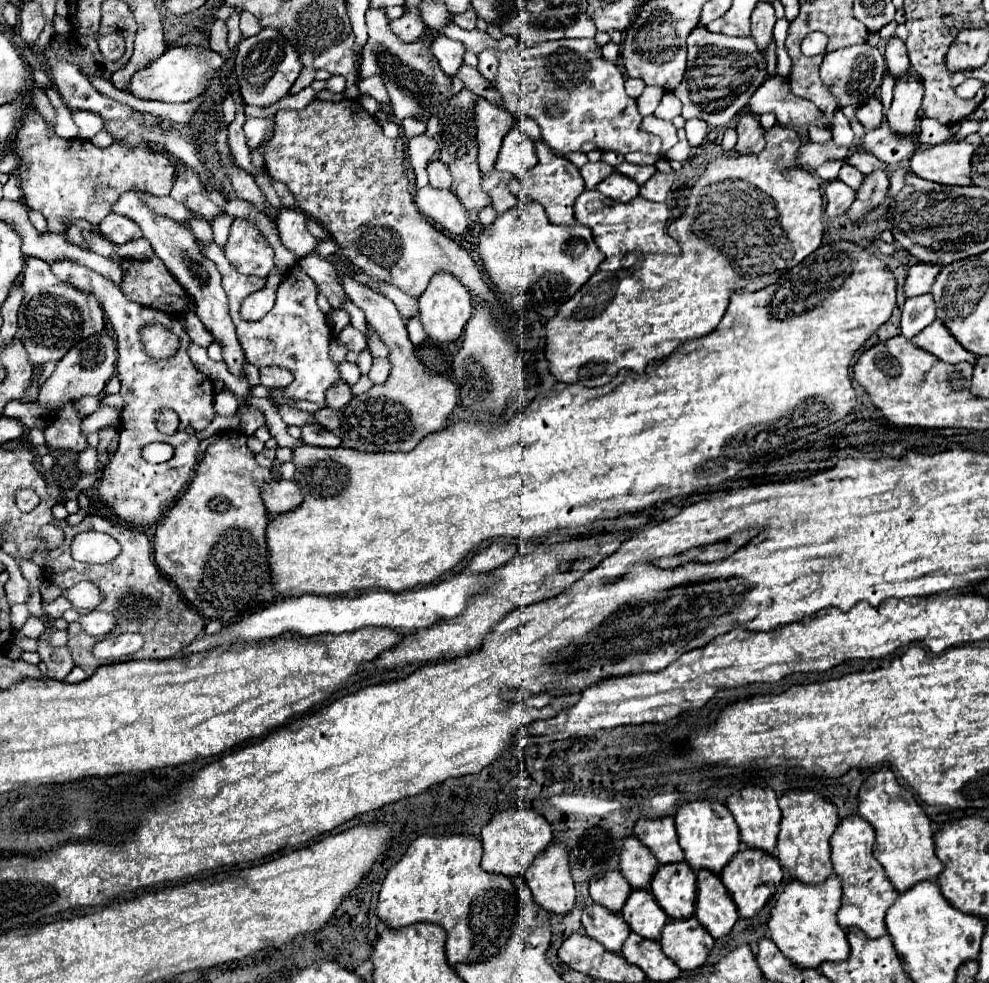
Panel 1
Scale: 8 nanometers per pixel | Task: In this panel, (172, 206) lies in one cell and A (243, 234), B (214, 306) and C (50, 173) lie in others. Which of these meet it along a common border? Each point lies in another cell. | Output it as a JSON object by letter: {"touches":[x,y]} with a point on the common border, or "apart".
{"A":"apart","B":{"touches":[158,213]},"C":{"touches":[153,194]}}

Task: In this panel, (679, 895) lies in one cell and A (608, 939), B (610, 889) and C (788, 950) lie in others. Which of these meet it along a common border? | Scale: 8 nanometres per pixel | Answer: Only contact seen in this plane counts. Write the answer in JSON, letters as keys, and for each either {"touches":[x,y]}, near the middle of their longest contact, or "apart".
{"A":"apart","B":"apart","C":"apart"}

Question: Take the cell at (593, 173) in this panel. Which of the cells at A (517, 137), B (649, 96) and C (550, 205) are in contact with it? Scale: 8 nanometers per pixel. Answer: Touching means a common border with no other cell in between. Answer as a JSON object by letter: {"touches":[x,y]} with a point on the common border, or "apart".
{"A":"apart","B":"apart","C":{"touches":[582,178]}}

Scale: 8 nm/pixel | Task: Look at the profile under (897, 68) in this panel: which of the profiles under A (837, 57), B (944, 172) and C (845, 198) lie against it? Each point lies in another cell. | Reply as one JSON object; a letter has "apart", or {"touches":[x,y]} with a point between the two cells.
{"A":{"touches":[885,63]},"B":"apart","C":"apart"}

